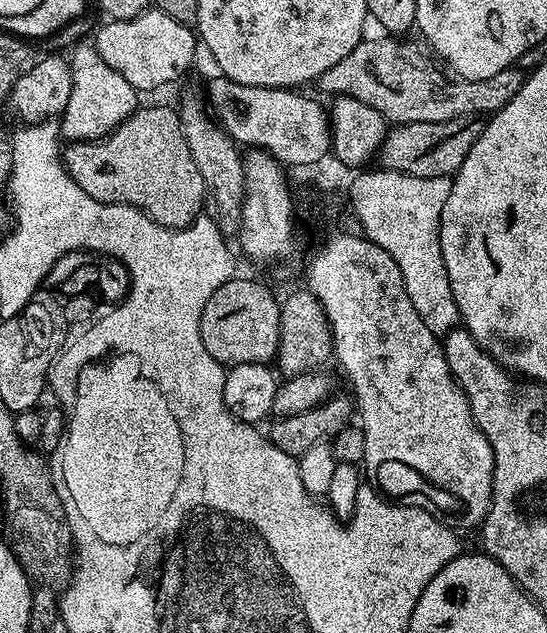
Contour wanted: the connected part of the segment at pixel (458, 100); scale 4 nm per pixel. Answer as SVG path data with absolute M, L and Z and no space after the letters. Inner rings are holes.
M380 35L374 41L362 39L335 67L323 71L319 86L330 98L350 97L375 107L386 122L394 126L409 123L443 123L456 117L492 115L499 112L523 87L526 79L520 68L504 69L491 79L462 81L452 76L444 77L427 58L413 49L408 49L403 40L389 35Z

